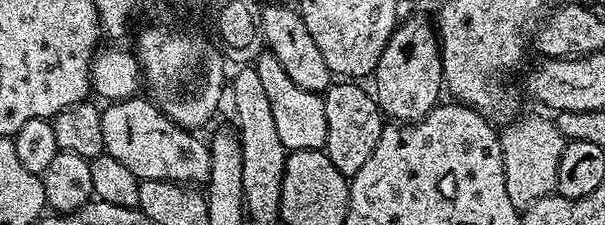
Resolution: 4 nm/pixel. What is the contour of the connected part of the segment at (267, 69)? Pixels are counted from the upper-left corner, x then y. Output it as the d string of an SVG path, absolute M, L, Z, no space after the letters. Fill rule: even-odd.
M264 50L258 55L253 64L257 75L261 77L266 98L269 100L270 112L273 113L274 124L281 137L281 143L287 153L292 151L323 151L327 145L329 128L325 122L325 101L318 91L301 89L285 73L281 61L272 51Z

